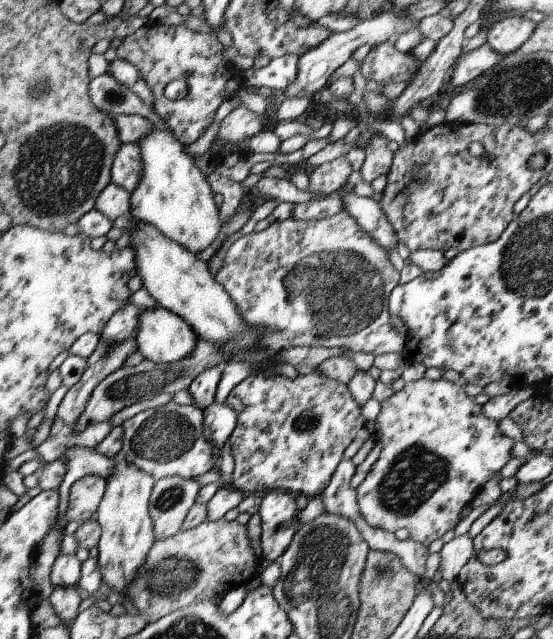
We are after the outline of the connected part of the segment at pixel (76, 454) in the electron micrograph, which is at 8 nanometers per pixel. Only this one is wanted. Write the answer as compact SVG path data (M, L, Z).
M71 448L67 450L61 460L65 462L67 474L59 486L59 504L57 504L57 526L59 526L59 540L63 540L63 530L67 526L65 520L65 512L67 512L67 504L69 504L69 488L73 482L77 482L79 478L85 476L99 476L99 478L109 478L113 476L113 468L115 468L115 460L101 456L89 448Z

